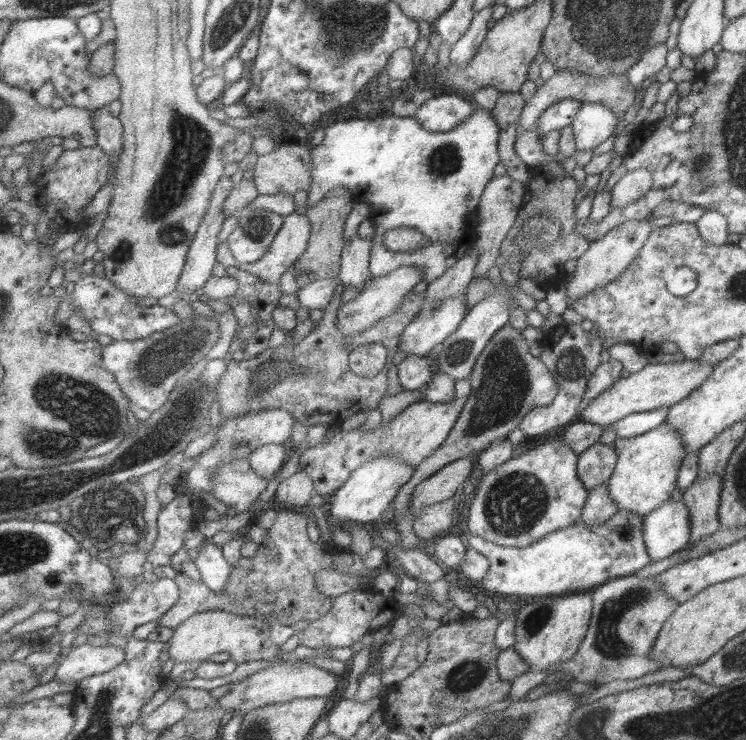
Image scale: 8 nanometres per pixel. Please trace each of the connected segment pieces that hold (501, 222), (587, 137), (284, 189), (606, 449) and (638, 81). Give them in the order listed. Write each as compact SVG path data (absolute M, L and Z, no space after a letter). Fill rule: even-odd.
M506 174L492 177L480 194L479 222L477 223L476 250L478 250L475 276L486 277L490 266L494 264L498 255L498 248L505 238L507 231L515 222L518 210L522 205L524 183L509 178Z
M580 103L571 121L576 152L596 148L612 134L616 116L604 104Z
M280 144L272 152L260 156L258 162L253 167L253 176L260 194L297 194L301 190L310 191L313 184L312 177L313 153L307 146L295 144Z
M602 443L592 444L577 455L575 472L585 491L605 483L611 476L616 463L617 453L612 446Z
M656 44L651 50L644 52L635 64L624 72L626 82L630 84L630 87L636 90L654 79L655 74L665 64L665 54L667 54L667 49L664 44Z

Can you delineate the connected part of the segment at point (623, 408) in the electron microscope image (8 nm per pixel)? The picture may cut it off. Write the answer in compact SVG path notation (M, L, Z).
M677 360L677 362L665 362L665 364L648 363L642 370L629 374L627 378L619 378L613 385L601 392L599 396L587 402L580 411L577 419L599 427L615 424L617 420L625 418L635 412L655 411L659 408L671 407L680 403L685 397L697 389L707 377L711 375L716 364L705 364L699 360Z

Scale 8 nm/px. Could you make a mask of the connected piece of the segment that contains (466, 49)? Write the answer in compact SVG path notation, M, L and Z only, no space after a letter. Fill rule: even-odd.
M498 2L485 9L477 11L476 19L472 26L468 28L463 36L452 46L450 51L451 63L467 64L477 54L478 46L488 31L487 22L491 20L493 9L497 7Z

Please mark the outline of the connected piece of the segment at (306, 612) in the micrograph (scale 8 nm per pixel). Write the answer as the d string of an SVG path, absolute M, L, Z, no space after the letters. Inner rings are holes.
M276 506L276 509L277 517L269 529L268 538L260 544L257 556L242 557L234 566L223 594L213 592L203 582L195 582L189 575L179 572L174 578L180 588L179 600L158 620L158 624L175 630L192 616L217 609L259 617L269 624L279 621L293 625L299 620L315 621L327 616L334 599L317 590L315 574L318 570L335 570L338 552L347 548L320 540L311 542L307 528L312 517L308 513L295 512L285 506Z

